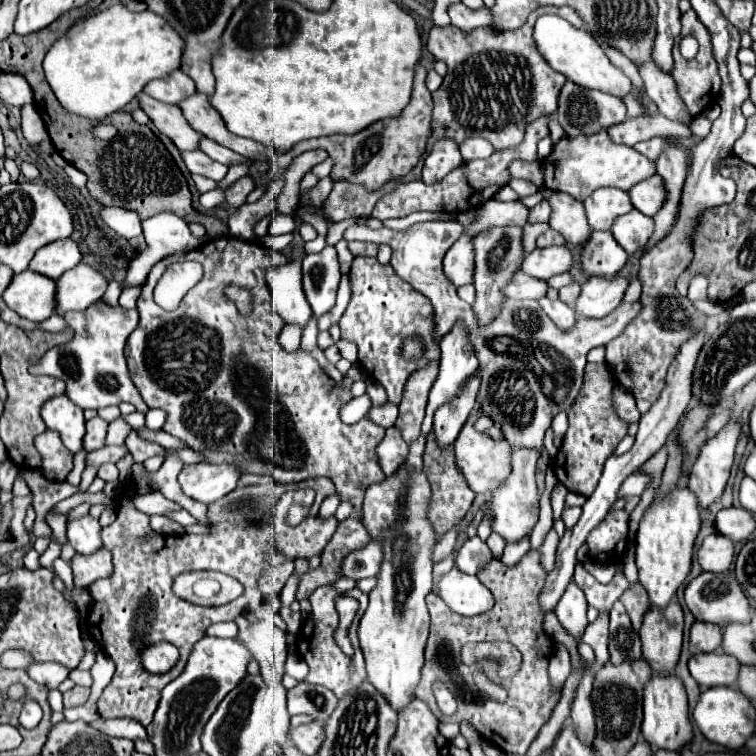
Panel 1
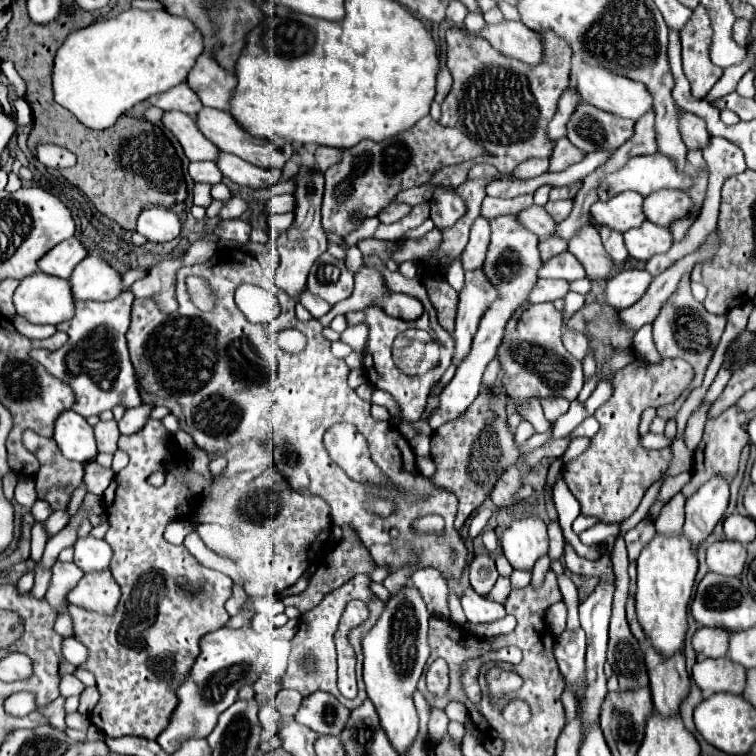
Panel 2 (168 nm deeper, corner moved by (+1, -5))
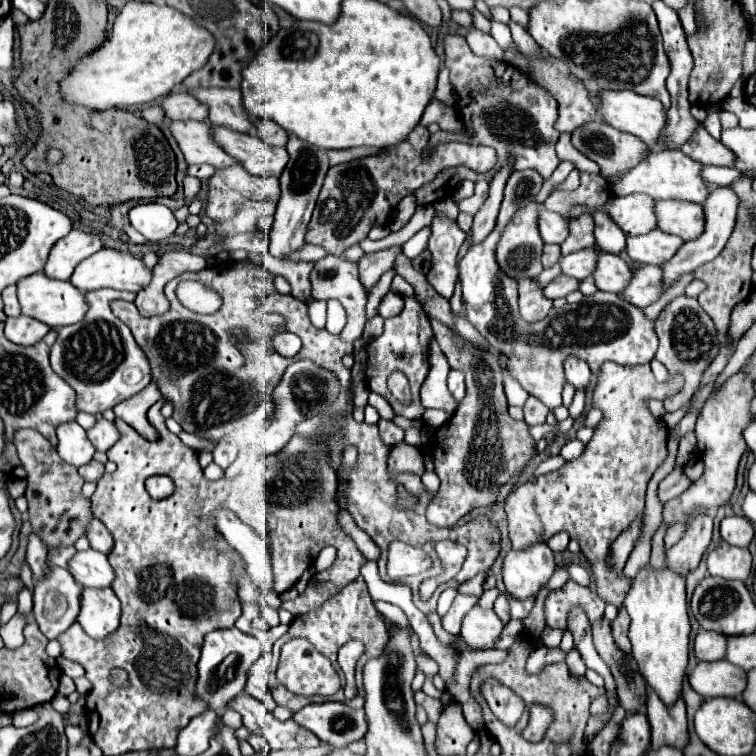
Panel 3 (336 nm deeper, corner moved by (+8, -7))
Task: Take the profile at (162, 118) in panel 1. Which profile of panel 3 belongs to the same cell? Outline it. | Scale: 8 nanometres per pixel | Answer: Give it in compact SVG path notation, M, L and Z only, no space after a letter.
M174 120L170 122L170 130L188 164L210 164L214 168L236 164L232 156L228 156L222 148L214 144L206 122Z

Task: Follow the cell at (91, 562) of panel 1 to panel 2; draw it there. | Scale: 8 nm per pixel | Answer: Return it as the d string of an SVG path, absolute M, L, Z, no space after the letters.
M103 570L99 574L85 574L75 590L71 590L69 604L83 606L85 610L93 610L103 616L113 616L119 604L119 596L119 584L113 580L109 570Z

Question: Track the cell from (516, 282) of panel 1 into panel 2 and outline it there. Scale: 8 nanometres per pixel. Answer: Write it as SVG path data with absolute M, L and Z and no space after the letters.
M539 280L535 284L535 290L531 290L529 298L533 304L537 302L553 302L557 298L565 298L569 292L569 282L567 280Z

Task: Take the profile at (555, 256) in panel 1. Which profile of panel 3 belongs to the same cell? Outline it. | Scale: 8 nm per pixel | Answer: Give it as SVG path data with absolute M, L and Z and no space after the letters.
M586 248L586 250L580 250L580 252L572 252L568 256L562 256L558 260L560 268L562 268L562 274L566 276L572 276L576 280L582 280L586 276L592 274L592 266L596 262L596 250L594 248Z

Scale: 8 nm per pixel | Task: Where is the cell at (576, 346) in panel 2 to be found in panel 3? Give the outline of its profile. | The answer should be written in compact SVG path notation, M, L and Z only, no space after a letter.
M568 356L568 360L564 360L564 370L566 370L566 378L570 384L574 384L576 388L588 386L592 372L590 372L586 360L580 360L578 356Z

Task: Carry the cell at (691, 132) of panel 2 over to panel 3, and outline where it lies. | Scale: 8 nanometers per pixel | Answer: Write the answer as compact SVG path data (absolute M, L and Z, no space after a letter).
M700 124L692 134L692 140L684 142L680 150L700 164L716 164L716 166L734 166L734 154L718 140L714 140L706 128Z

